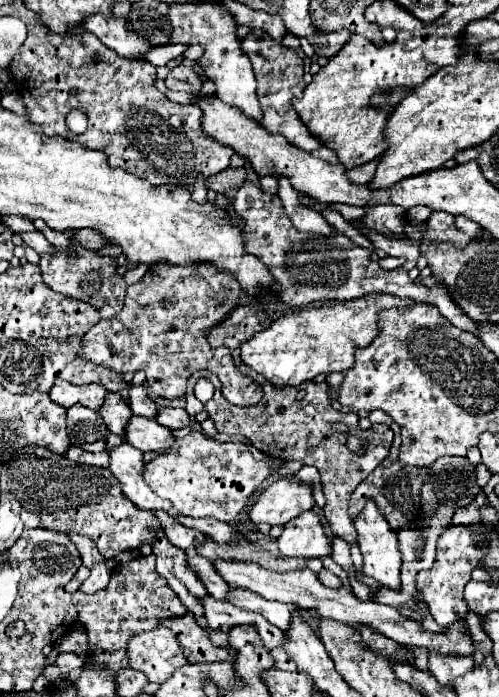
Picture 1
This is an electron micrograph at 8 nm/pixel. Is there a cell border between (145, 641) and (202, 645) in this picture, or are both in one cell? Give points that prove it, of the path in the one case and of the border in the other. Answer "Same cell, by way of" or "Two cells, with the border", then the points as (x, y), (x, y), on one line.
Two cells, with the border (159, 625), (165, 626), (174, 632), (189, 663)

